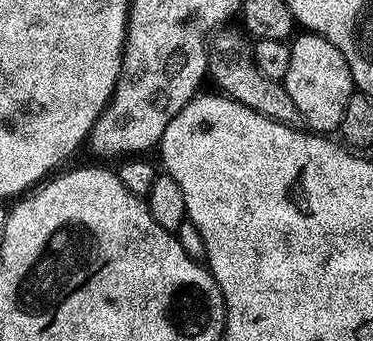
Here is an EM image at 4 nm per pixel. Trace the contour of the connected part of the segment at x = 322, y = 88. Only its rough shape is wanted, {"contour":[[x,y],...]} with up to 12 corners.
{"contour":[[299,35],[284,87],[310,132],[336,132],[355,93],[331,41]]}

